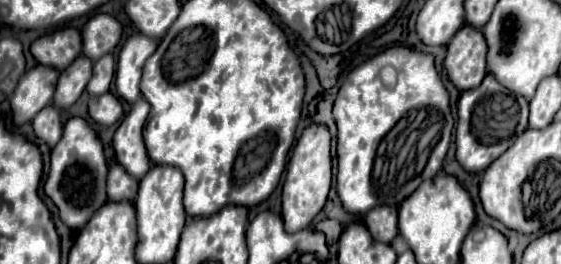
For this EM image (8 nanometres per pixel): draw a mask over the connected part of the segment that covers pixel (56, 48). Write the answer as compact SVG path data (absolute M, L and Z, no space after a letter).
M68 27L36 39L30 51L38 65L64 71L82 53L82 39L76 29Z

